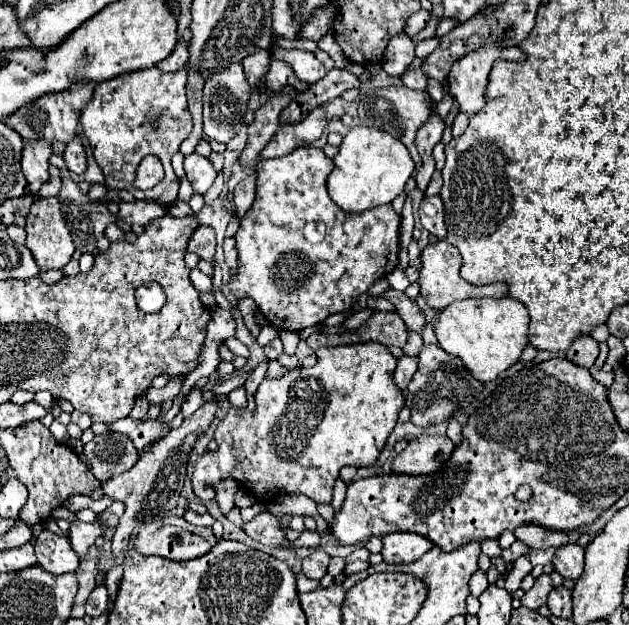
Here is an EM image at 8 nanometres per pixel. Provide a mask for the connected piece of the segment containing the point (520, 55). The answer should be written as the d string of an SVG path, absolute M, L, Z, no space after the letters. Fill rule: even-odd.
M485 46L483 50L473 50L471 54L463 56L449 74L449 86L459 102L461 112L467 116L475 114L483 106L483 90L487 88L487 78L491 72L493 62L507 60L507 62L523 62L525 52L519 48L499 48L499 46Z

